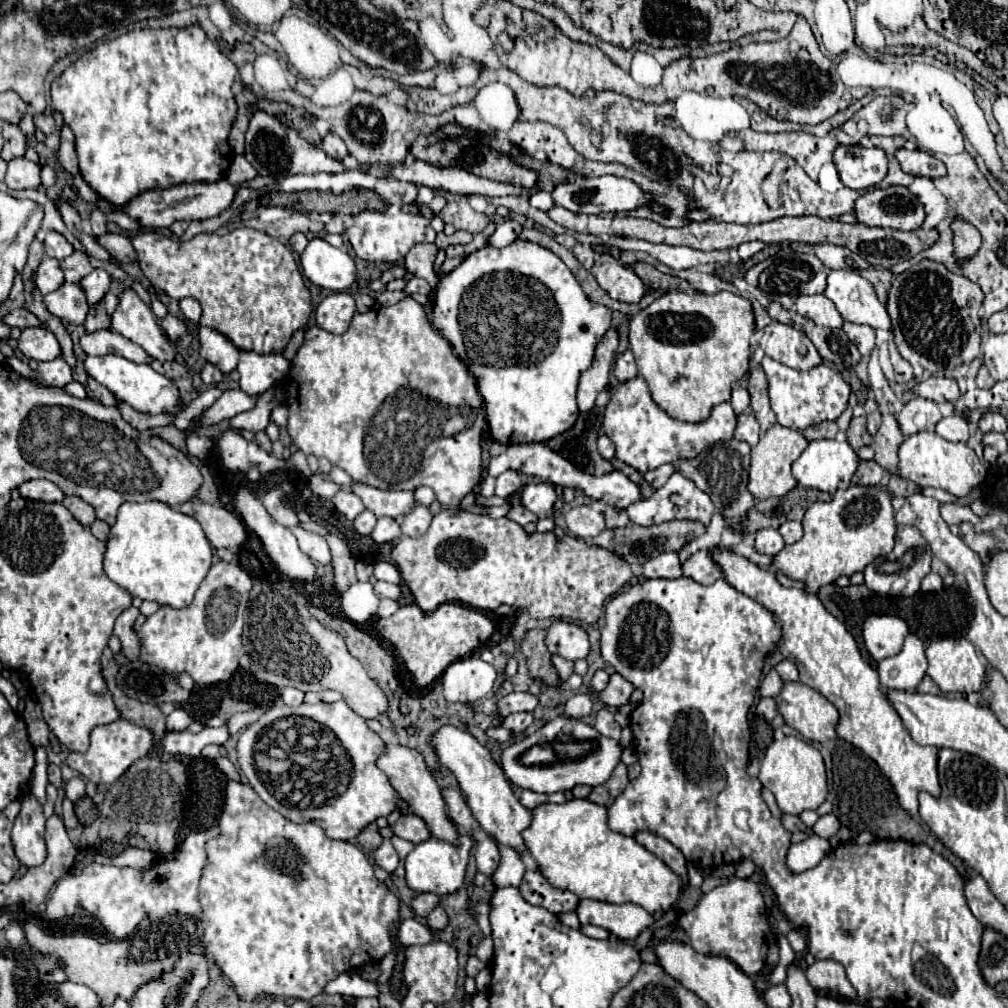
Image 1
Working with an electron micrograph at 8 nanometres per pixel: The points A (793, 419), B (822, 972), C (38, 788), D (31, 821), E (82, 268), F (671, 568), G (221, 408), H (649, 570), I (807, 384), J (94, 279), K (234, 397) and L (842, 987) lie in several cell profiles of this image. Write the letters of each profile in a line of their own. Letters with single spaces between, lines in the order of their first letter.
A I
B L
C
D
E
F H
G K
J

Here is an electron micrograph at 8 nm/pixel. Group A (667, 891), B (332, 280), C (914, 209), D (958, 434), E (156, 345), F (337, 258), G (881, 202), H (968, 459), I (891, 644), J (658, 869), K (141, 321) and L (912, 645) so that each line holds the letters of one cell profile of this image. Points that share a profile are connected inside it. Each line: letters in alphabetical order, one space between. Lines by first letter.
A J
B F
C G
D
E K
H
I
L

